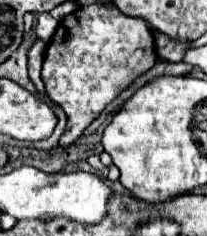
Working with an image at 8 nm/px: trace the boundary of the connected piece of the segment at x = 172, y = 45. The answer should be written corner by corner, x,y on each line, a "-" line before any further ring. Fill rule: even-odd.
156,30
154,34
156,40
156,52
160,58
170,60
170,62
178,62
182,60
182,56
190,50
190,42
182,42
182,40
172,40
168,36
164,36
162,32

